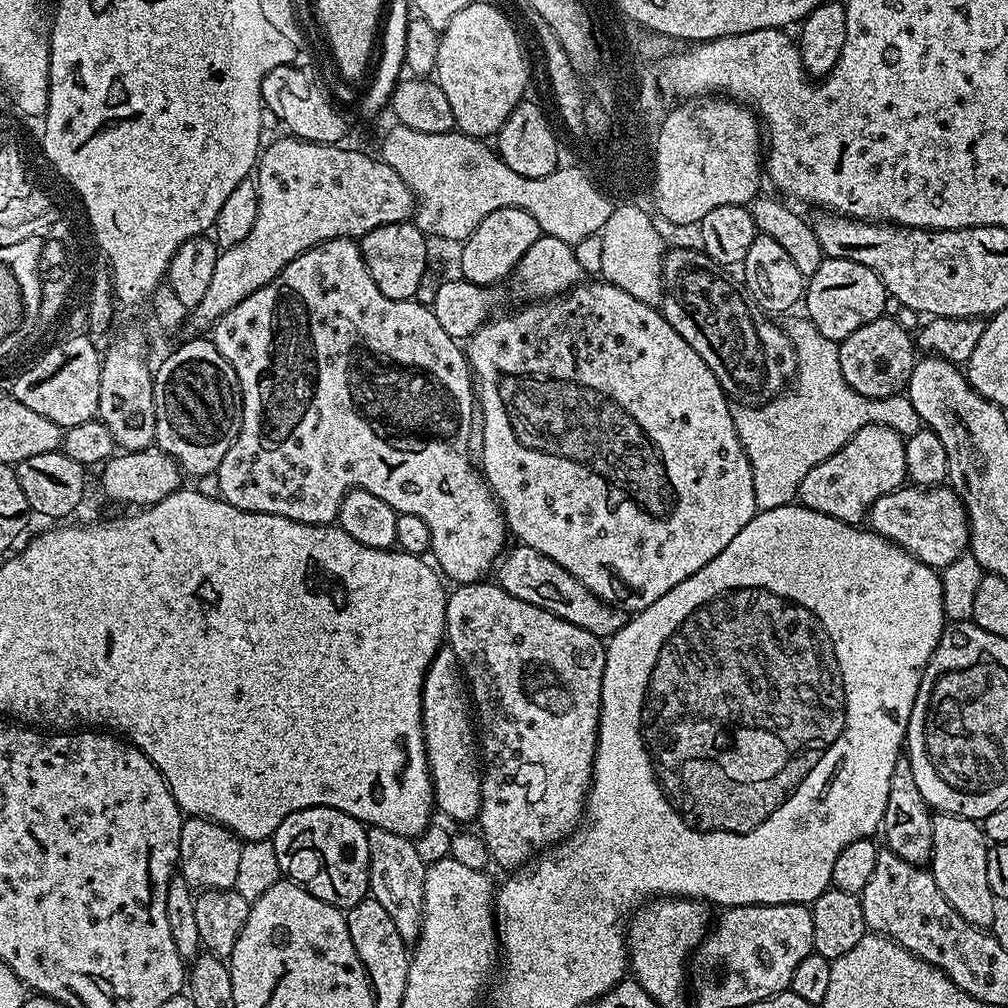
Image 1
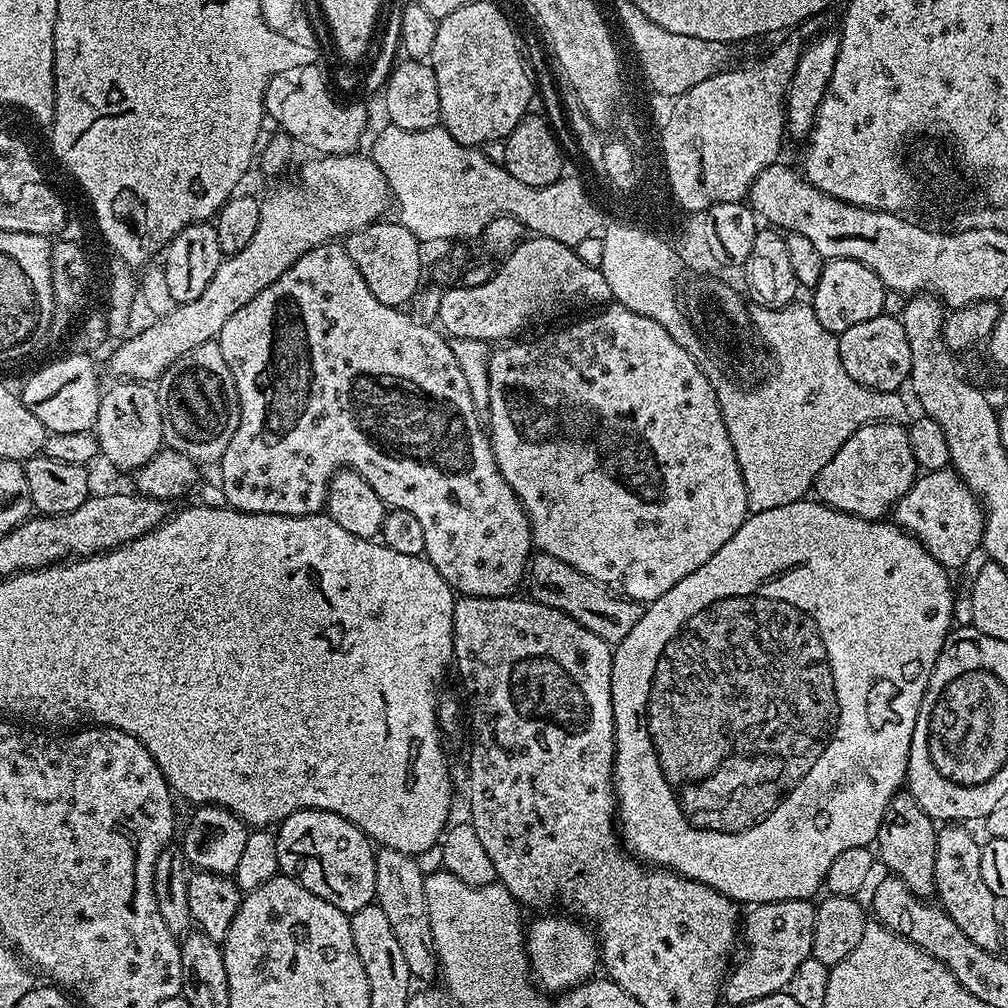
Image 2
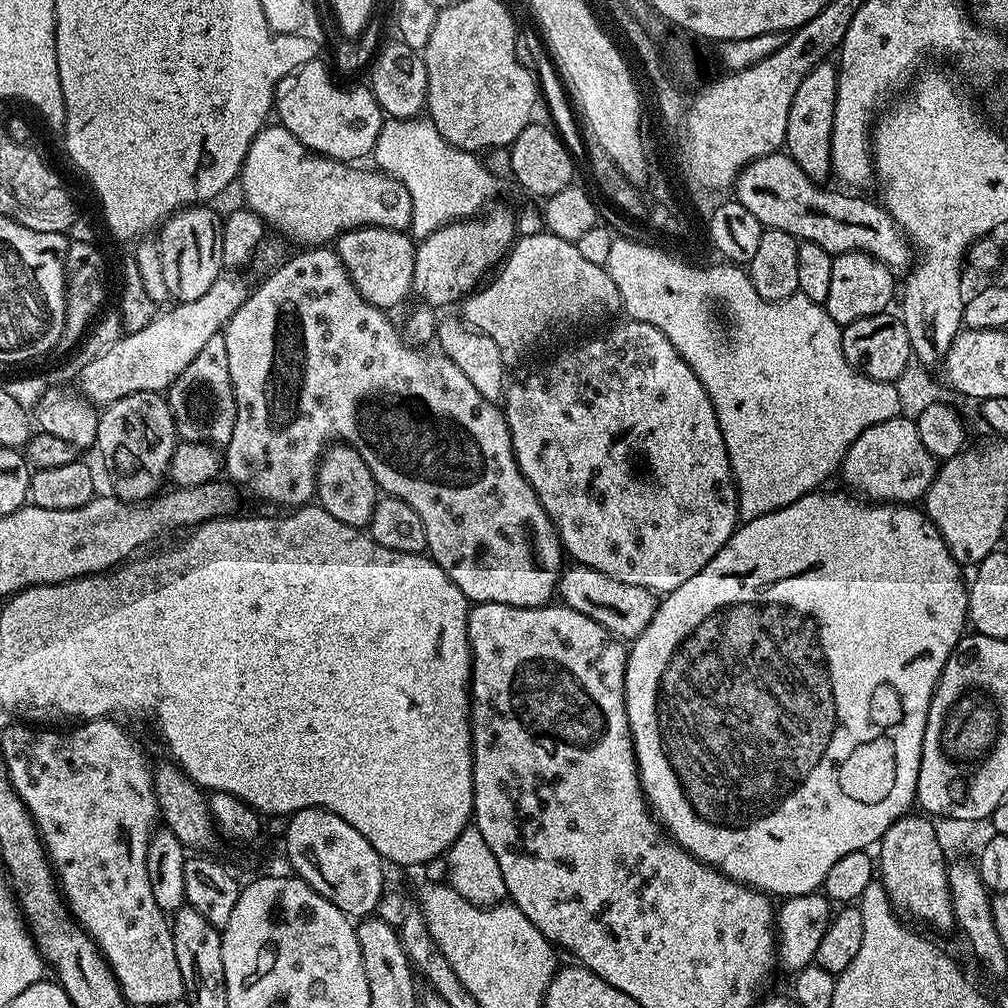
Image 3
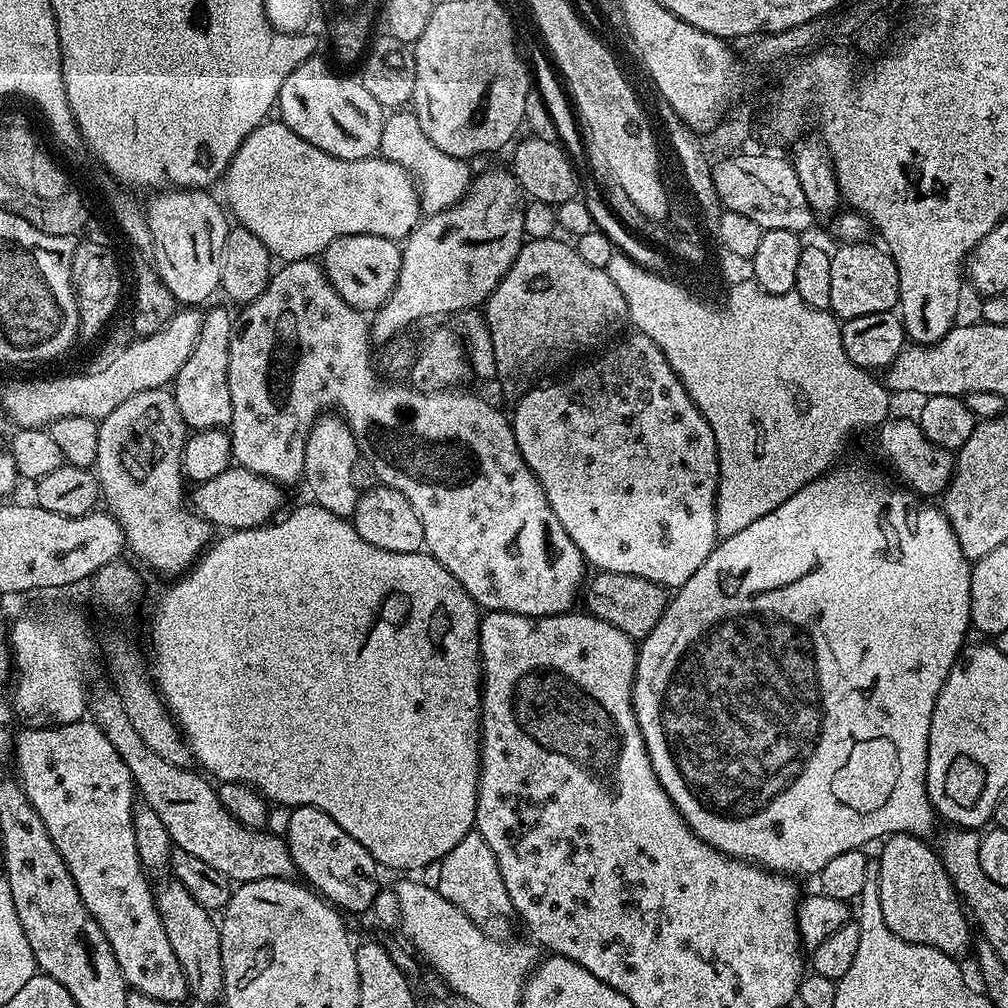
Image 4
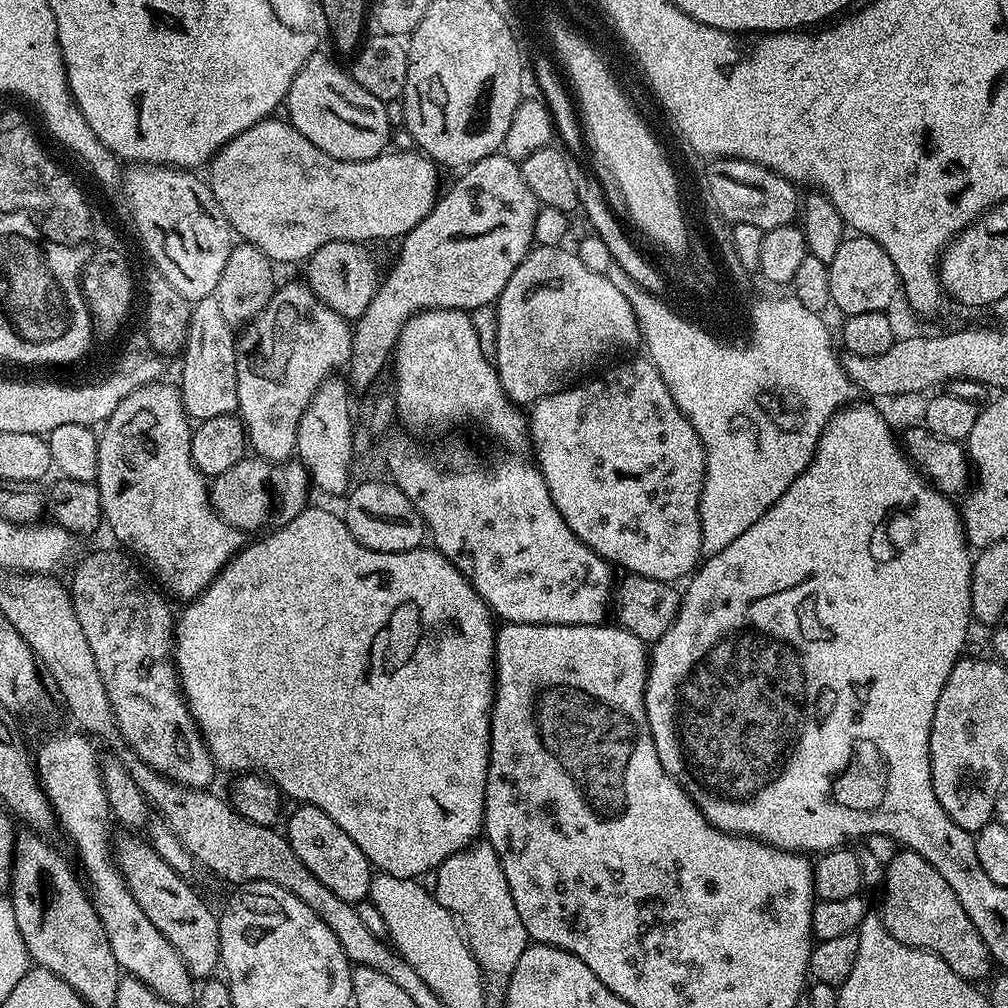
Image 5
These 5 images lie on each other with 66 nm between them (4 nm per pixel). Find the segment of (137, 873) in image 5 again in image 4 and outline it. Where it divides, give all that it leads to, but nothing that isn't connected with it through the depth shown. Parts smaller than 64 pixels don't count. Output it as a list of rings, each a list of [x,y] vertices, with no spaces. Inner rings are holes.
[[[168,878],[165,884],[154,888],[156,909],[162,918],[162,926],[166,930],[166,938],[170,938],[170,947],[174,949],[174,958],[178,958],[178,966],[182,966],[182,974],[186,974],[188,995],[200,1004],[212,1004],[224,995],[224,971],[222,970],[222,942],[220,941],[220,925],[213,913],[206,911],[194,898],[190,898],[190,890],[182,886],[174,878]]]

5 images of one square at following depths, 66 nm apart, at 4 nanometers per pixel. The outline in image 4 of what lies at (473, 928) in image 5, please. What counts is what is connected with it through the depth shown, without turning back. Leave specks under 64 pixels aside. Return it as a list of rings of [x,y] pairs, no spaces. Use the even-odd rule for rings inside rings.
[[[475,830],[468,832],[462,841],[443,857],[440,865],[441,877],[437,892],[448,902],[458,906],[470,919],[485,922],[484,920],[494,920],[513,913],[497,858],[494,857],[490,846],[486,845],[486,840],[482,838],[480,832]]]

